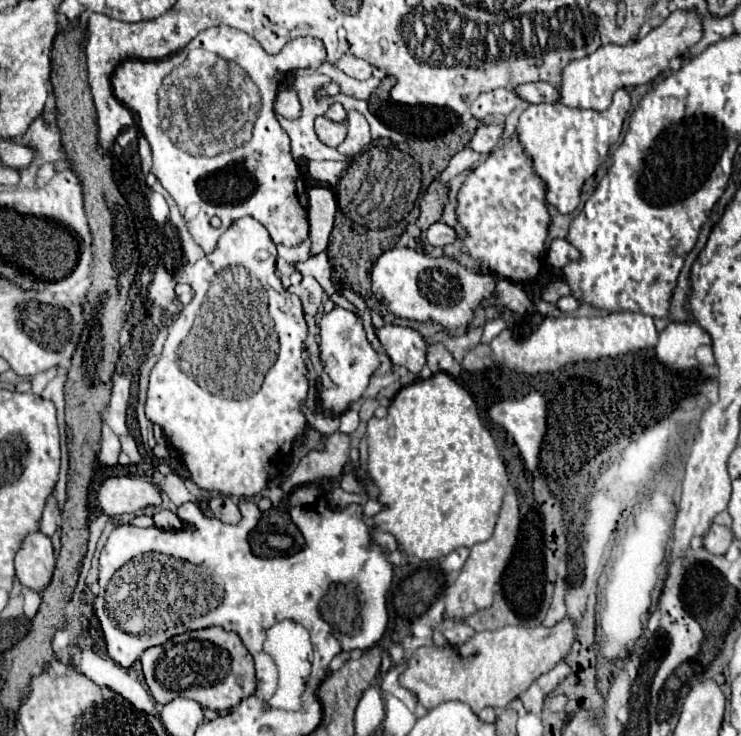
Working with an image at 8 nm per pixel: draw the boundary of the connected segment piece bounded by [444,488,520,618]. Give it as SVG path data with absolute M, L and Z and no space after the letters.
M508 488L504 500L502 500L502 508L500 508L500 516L494 528L494 534L490 540L486 540L484 544L476 544L470 548L470 556L464 564L464 568L460 570L460 574L448 584L446 588L446 618L466 618L470 614L474 614L476 610L488 608L492 604L494 598L494 586L498 582L498 578L502 576L512 550L516 546L518 540L518 526L520 526L520 514L518 514L518 498L516 494L512 494L514 488Z

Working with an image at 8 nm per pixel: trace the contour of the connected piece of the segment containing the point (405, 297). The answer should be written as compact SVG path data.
M392 248L384 252L372 268L372 292L388 312L416 322L434 320L452 336L466 334L476 306L492 294L490 284L494 282L494 276L470 272L446 256L432 258L410 248Z

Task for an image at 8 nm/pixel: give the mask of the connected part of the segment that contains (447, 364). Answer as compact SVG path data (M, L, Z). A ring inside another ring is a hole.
M428 344L426 350L426 360L428 360L428 368L436 374L436 372L448 372L450 376L458 378L462 372L462 366L454 360L454 356L446 350L446 346L442 344Z

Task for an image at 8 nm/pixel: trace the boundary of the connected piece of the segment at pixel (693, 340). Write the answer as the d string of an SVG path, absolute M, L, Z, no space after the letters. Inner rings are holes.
M670 322L656 344L656 358L674 372L690 370L696 362L696 348L710 344L710 336L698 324Z

